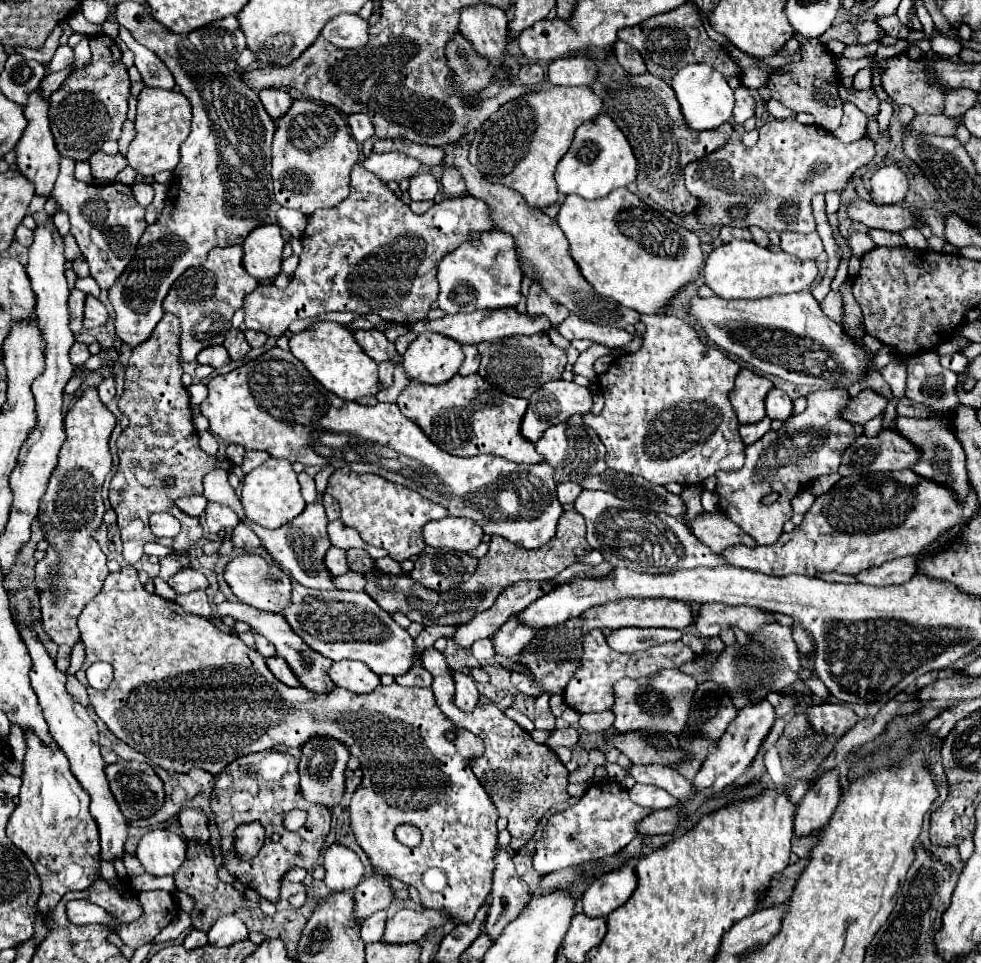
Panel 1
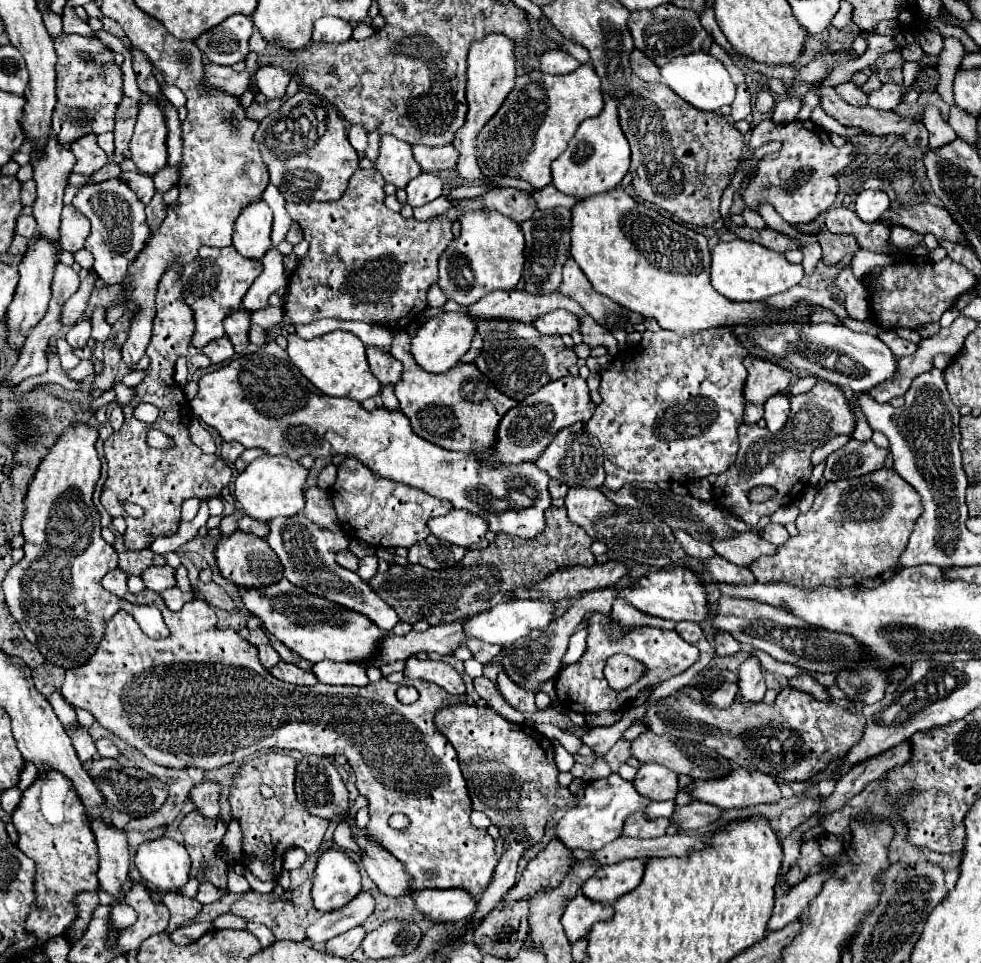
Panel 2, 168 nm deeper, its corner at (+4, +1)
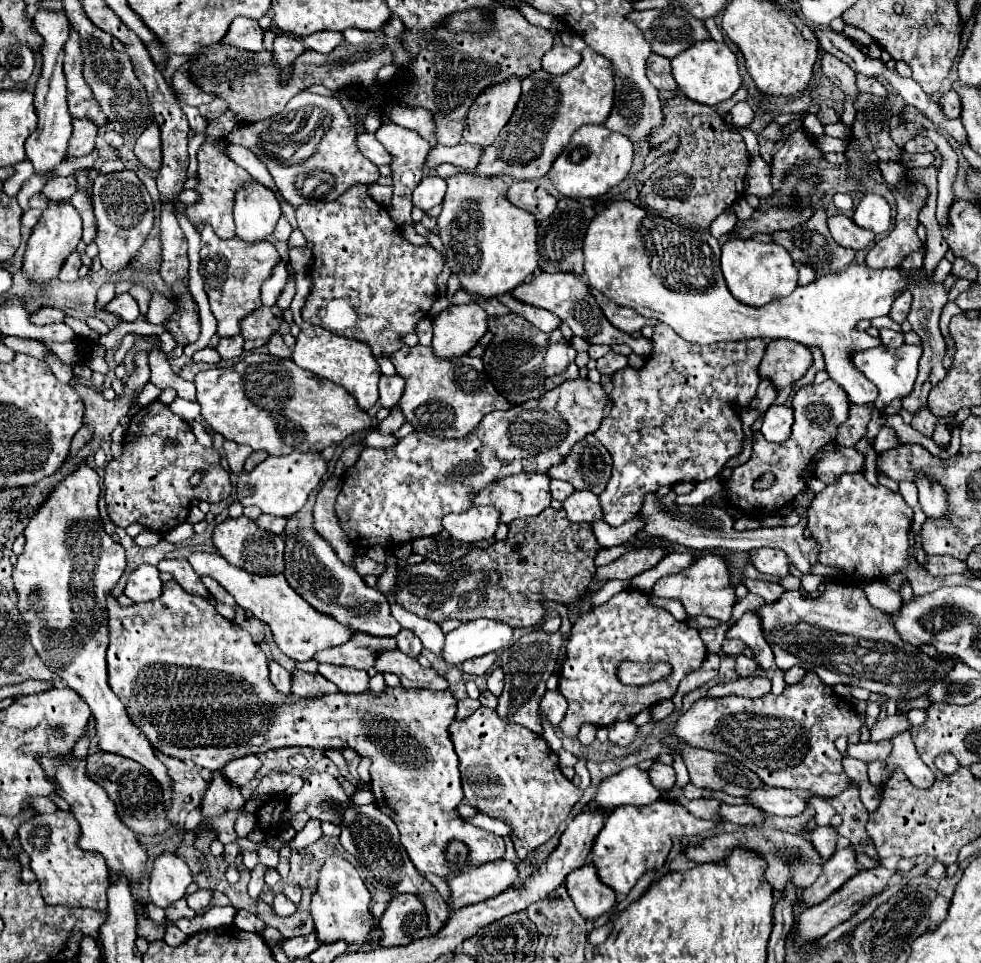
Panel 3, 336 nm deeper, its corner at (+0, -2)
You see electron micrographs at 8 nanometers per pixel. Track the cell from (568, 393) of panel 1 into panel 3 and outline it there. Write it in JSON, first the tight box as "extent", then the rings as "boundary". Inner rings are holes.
{"extent":[335,379,613,547],"boundary":[[[575,379],[547,391],[545,397],[513,405],[507,411],[491,411],[485,419],[481,419],[477,429],[461,439],[439,439],[423,431],[413,431],[399,439],[395,447],[367,447],[359,455],[357,463],[345,473],[343,491],[335,501],[337,521],[355,547],[373,547],[375,543],[399,545],[417,537],[433,537],[443,529],[441,519],[447,513],[463,513],[471,509],[475,495],[489,483],[519,473],[547,473],[553,465],[563,463],[577,441],[597,431],[611,407],[613,403],[601,385],[595,385],[589,379]]]}

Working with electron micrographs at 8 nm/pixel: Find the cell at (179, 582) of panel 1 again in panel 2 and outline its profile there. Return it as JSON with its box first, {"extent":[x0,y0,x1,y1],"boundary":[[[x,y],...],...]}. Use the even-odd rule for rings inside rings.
{"extent":[141,566,177,592],"boundary":[[[151,566],[141,574],[145,586],[153,592],[163,592],[167,588],[175,588],[177,586],[177,578],[175,578],[175,570],[171,566]]]}

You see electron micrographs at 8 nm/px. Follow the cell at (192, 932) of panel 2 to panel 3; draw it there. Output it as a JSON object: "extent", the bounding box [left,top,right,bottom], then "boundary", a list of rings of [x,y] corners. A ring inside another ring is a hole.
{"extent":[163,923,187,947],"boundary":[[[167,923],[167,929],[165,929],[165,937],[163,937],[163,941],[167,943],[167,945],[171,945],[171,947],[177,947],[177,945],[181,945],[183,941],[185,941],[187,937],[173,925],[173,923]]]}

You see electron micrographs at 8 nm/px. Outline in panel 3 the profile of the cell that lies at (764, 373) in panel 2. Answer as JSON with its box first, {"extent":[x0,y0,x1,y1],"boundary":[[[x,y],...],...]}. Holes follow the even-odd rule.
{"extent":[759,339,813,389],"boundary":[[[789,339],[771,341],[765,349],[759,373],[777,389],[783,389],[801,379],[813,365],[811,349]]]}

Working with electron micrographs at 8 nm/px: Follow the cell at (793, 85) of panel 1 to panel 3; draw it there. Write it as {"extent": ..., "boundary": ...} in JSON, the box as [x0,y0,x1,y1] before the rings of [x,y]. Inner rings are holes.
{"extent":[905,137,937,153],"boundary":[[[913,137],[913,139],[907,141],[905,151],[907,151],[907,153],[925,153],[925,151],[935,153],[937,147],[935,147],[935,143],[933,143],[931,139],[927,139],[927,137]]]}

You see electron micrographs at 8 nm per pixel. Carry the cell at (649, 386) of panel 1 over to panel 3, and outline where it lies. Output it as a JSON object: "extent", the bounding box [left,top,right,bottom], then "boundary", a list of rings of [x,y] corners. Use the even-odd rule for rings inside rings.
{"extent":[595,323,767,527],"boundary":[[[663,323],[655,325],[651,341],[653,353],[645,359],[643,369],[625,367],[613,375],[613,409],[595,431],[595,437],[613,457],[613,475],[605,491],[599,495],[603,521],[611,527],[619,527],[633,519],[639,513],[647,493],[653,493],[659,487],[671,487],[679,481],[713,479],[731,457],[741,453],[745,433],[741,419],[731,405],[747,405],[755,397],[761,381],[759,363],[767,347],[765,339],[695,345],[681,339],[671,327]]]}

